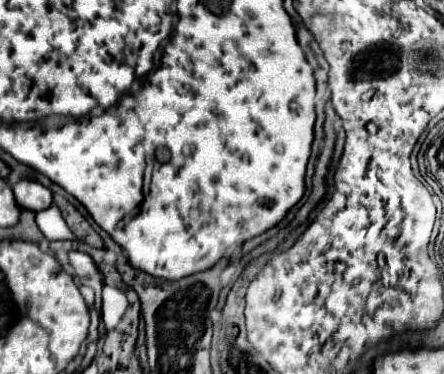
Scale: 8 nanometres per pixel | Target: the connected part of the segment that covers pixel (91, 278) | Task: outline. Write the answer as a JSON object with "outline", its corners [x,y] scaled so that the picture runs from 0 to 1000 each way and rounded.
{"outline":[[[155,674],[155,706],[164,711],[169,733],[178,738],[178,749],[214,775],[214,824],[223,829],[223,797],[227,797],[227,738],[223,722],[214,711],[214,701],[205,695],[205,684],[187,679],[187,674]]]}

